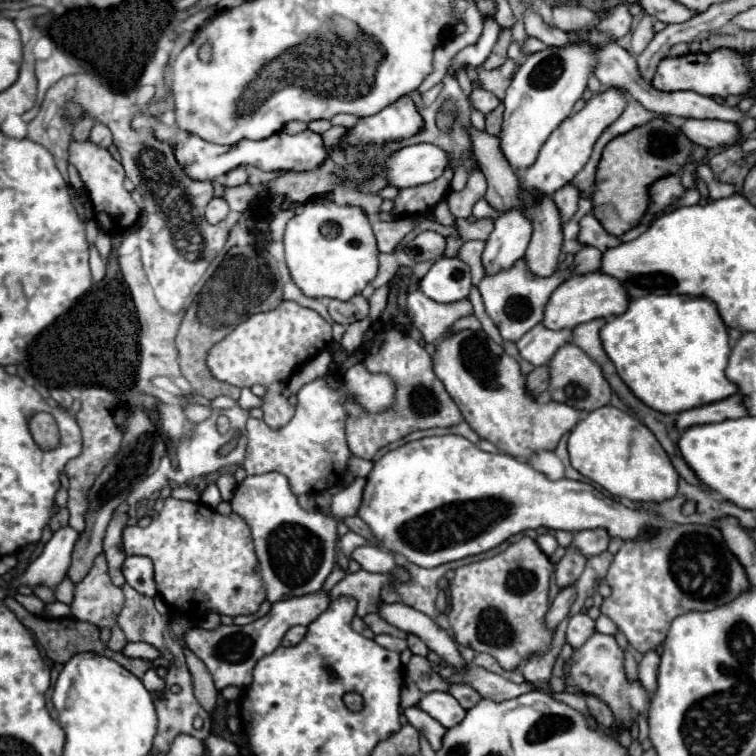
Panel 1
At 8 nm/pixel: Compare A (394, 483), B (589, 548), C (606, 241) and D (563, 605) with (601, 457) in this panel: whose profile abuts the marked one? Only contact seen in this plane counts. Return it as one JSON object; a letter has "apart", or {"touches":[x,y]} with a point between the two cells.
{"A":{"touches":[604,491]},"B":"apart","C":"apart","D":"apart"}

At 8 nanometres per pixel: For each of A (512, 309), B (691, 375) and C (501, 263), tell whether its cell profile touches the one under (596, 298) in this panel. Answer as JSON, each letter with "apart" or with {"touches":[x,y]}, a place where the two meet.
{"A":{"touches":[550,296]},"B":{"touches":[620,313]},"C":"apart"}

